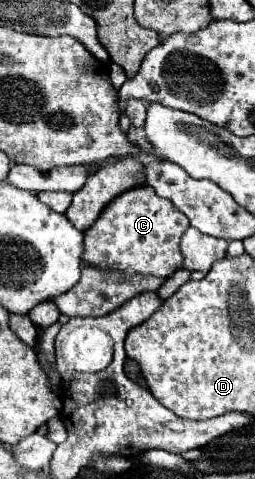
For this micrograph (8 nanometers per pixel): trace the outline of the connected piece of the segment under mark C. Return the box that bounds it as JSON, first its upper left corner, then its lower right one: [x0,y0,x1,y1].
[81,185,187,277]

